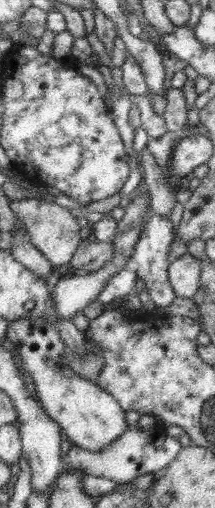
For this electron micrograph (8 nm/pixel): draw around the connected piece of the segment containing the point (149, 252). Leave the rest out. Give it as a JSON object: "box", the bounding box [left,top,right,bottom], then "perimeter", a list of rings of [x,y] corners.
{"box":[132,214,177,309],"perimeter":[[[151,214],[149,222],[141,228],[141,235],[132,253],[132,258],[137,262],[136,278],[143,280],[147,284],[147,293],[151,296],[156,307],[161,309],[170,306],[177,299],[168,279],[168,267],[172,260],[169,257],[169,251],[170,245],[174,240],[173,230],[174,228],[169,218]]]}

